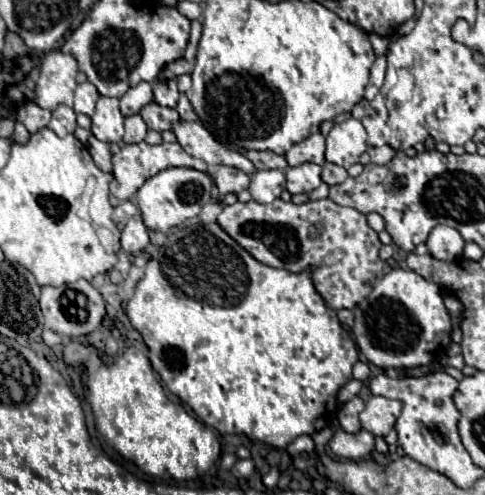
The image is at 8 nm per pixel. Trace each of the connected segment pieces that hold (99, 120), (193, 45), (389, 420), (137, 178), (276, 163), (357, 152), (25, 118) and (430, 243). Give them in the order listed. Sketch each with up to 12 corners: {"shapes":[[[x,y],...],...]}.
{"shapes":[[[99,97],[93,135],[121,143],[125,117],[119,99]],[[191,21],[191,39],[185,57],[191,61],[201,39],[201,23]],[[369,397],[361,427],[385,437],[401,413],[401,401]],[[177,143],[123,145],[109,191],[131,201],[167,167],[207,171]],[[243,151],[255,169],[287,169],[271,151]],[[351,117],[329,131],[325,159],[347,169],[367,149],[367,131]],[[29,103],[17,107],[17,121],[29,133],[49,125],[51,111]],[[447,225],[431,229],[425,245],[433,257],[457,261],[465,241]]]}

